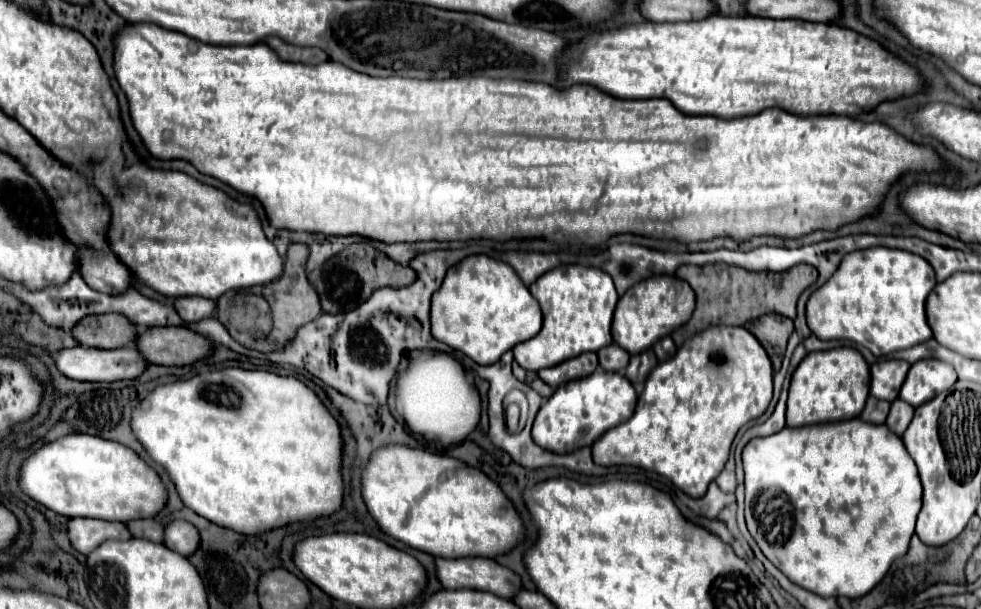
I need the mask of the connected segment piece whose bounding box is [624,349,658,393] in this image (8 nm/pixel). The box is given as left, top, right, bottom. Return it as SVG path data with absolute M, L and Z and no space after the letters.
M646 349L640 355L632 355L632 361L628 363L628 367L626 367L624 373L632 381L632 385L634 385L634 389L638 393L644 389L644 381L648 377L648 373L656 367L656 363L658 361L656 361L656 355L654 355L652 349Z

